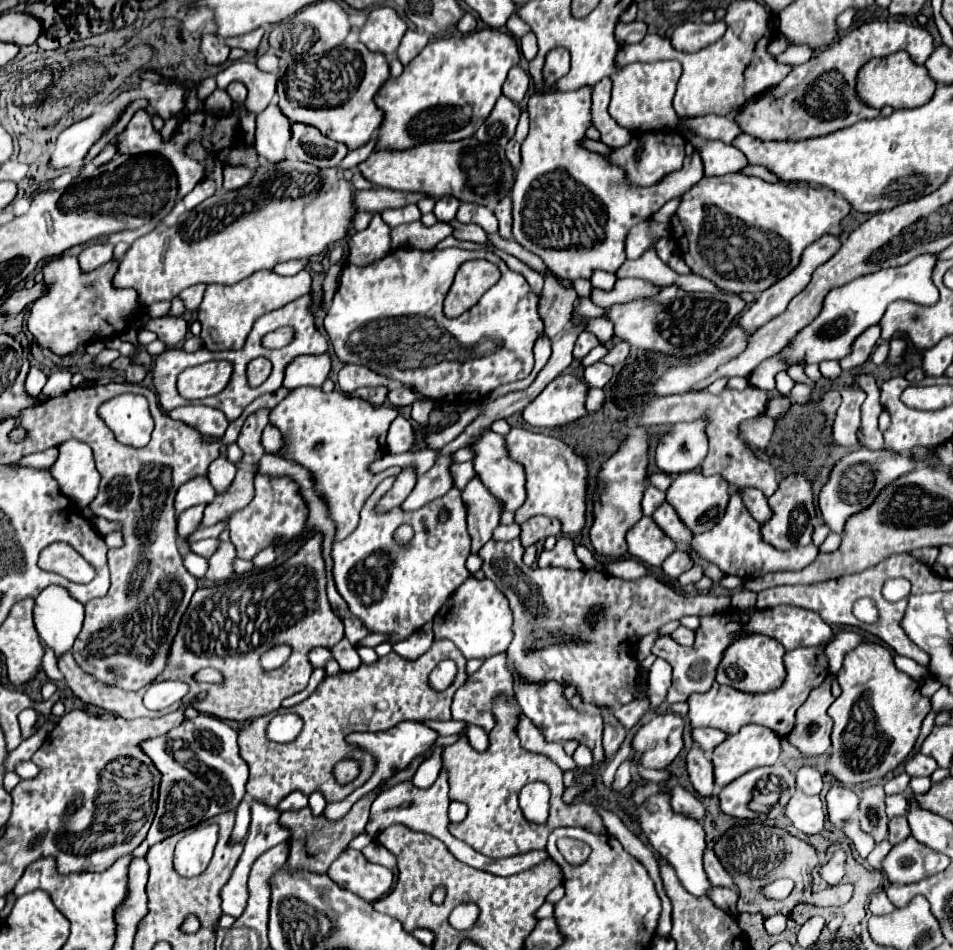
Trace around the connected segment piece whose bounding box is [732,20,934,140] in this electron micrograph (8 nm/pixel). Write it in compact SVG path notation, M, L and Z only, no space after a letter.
M898 20L866 22L818 50L806 64L794 66L778 86L766 90L762 98L746 102L732 120L742 132L760 140L806 140L848 128L864 118L876 118L880 110L870 108L858 98L856 76L868 60L884 58L900 50L906 50L916 64L924 64L934 52L934 38L926 28Z

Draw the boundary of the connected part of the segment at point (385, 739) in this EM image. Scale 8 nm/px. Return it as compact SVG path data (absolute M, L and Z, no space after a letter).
M398 722L398 726L392 726L390 730L384 730L384 732L350 734L348 742L358 744L358 746L362 746L364 750L368 750L368 752L372 752L372 754L376 756L376 760L378 760L378 764L376 764L376 772L374 772L374 776L372 776L364 786L356 788L350 796L346 796L346 798L340 800L340 802L332 802L332 804L328 804L326 810L324 810L324 816L326 816L328 820L340 820L340 818L344 818L344 814L348 814L348 810L352 808L352 804L354 804L356 800L360 800L362 796L366 796L366 794L368 794L370 790L374 790L380 782L392 778L392 776L396 774L396 770L404 770L404 768L408 768L410 762L412 762L414 758L424 756L424 754L432 748L432 744L436 742L436 738L438 738L438 732L436 732L436 730L430 730L430 728L428 728L426 724L422 724L422 722Z

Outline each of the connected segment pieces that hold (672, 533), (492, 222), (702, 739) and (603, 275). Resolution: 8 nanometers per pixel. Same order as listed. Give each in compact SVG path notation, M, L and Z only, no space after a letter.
M664 502L654 514L652 514L652 518L654 518L654 522L674 540L674 542L678 542L678 544L688 544L690 540L692 540L692 532L686 528L686 524L678 518L678 514L676 514L676 510L668 504L668 502Z
M462 204L456 216L458 222L462 224L478 224L486 230L486 234L496 234L498 232L498 220L492 210L486 206L474 206L474 204Z
M694 728L692 730L692 738L694 738L694 742L706 752L706 754L710 754L724 738L726 738L726 734L724 732L720 732L720 730L712 730L712 728Z
M598 270L598 272L594 272L592 274L592 278L590 278L590 282L592 282L592 286L594 288L602 288L602 290L612 290L614 288L614 284L616 284L616 274L610 274L610 272L602 272L602 270Z

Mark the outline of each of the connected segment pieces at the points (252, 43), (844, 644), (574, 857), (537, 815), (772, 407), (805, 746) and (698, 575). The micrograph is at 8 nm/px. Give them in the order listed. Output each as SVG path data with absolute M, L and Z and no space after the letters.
M256 28L256 30L252 30L252 32L248 32L248 34L234 36L234 38L226 38L224 42L226 42L226 46L230 46L230 48L244 48L246 52L252 52L252 50L256 50L256 46L260 44L262 34L264 34L264 28Z
M842 631L834 636L825 648L825 654L829 660L828 671L837 674L840 670L844 656L856 648L856 646L866 639L853 631Z
M561 838L557 842L557 847L568 863L574 865L584 863L591 853L591 848L587 844L571 838Z
M530 782L520 792L520 810L533 823L542 824L548 818L550 808L550 788L544 782Z
M776 396L776 398L772 398L772 400L768 402L766 414L768 414L770 418L780 418L780 416L784 416L784 414L790 410L790 406L792 406L792 400L790 400L790 398L780 398L780 396Z
M830 678L810 692L806 702L796 712L796 724L790 732L790 742L804 754L816 756L830 748L832 718L828 716L828 706L834 702L830 694Z
M694 565L690 570L684 572L678 578L682 587L698 582L704 576L703 569L700 566Z

